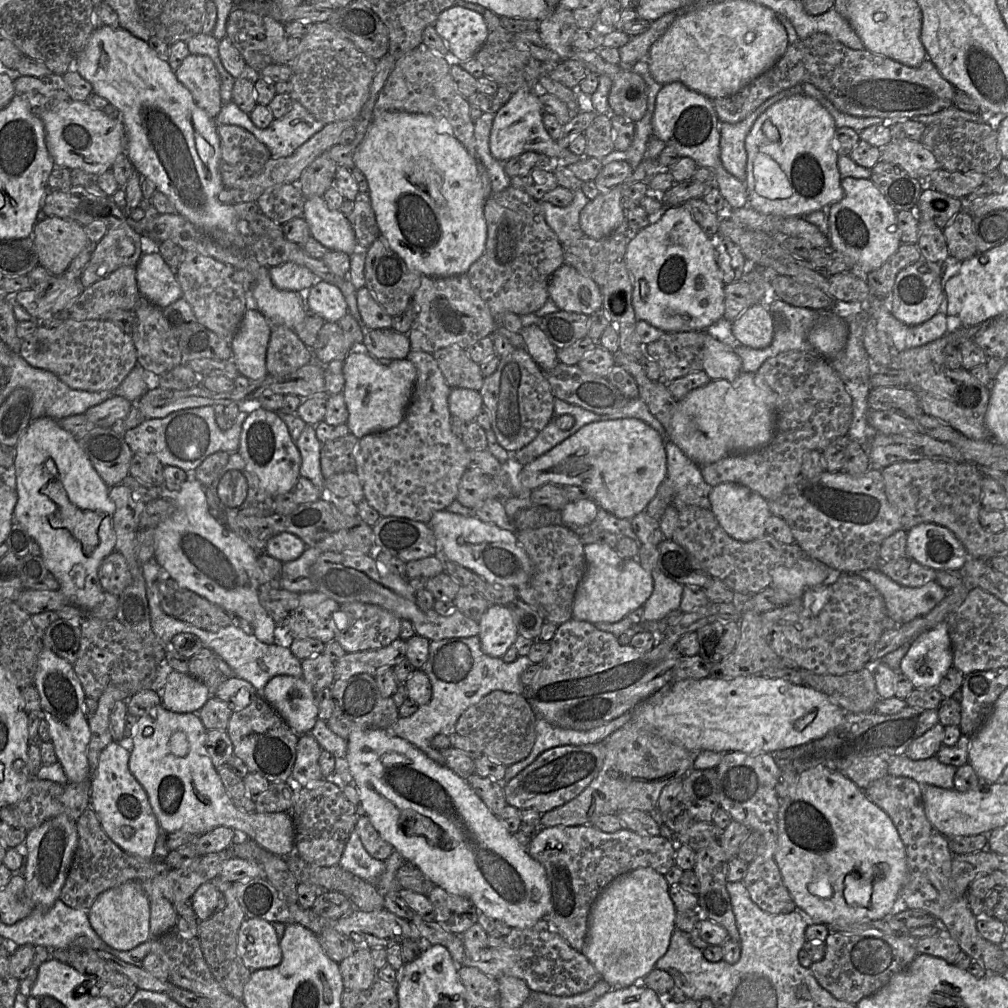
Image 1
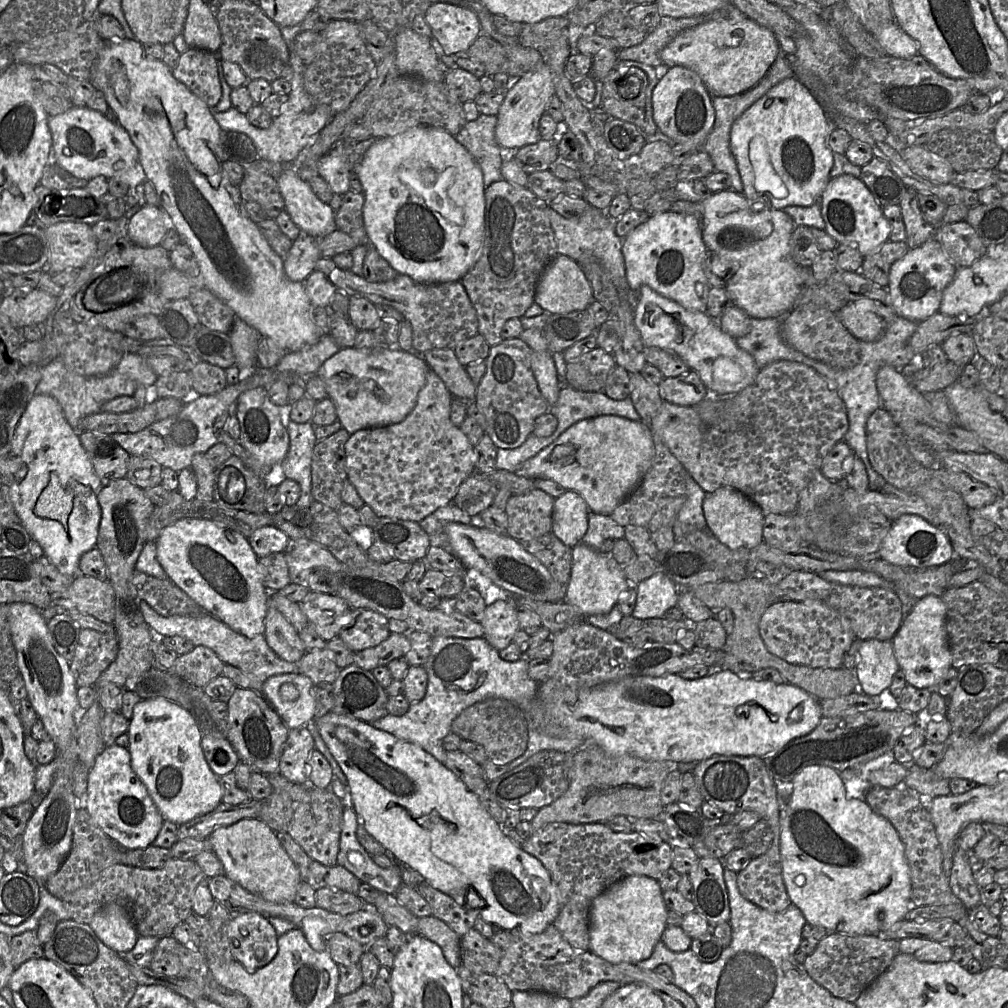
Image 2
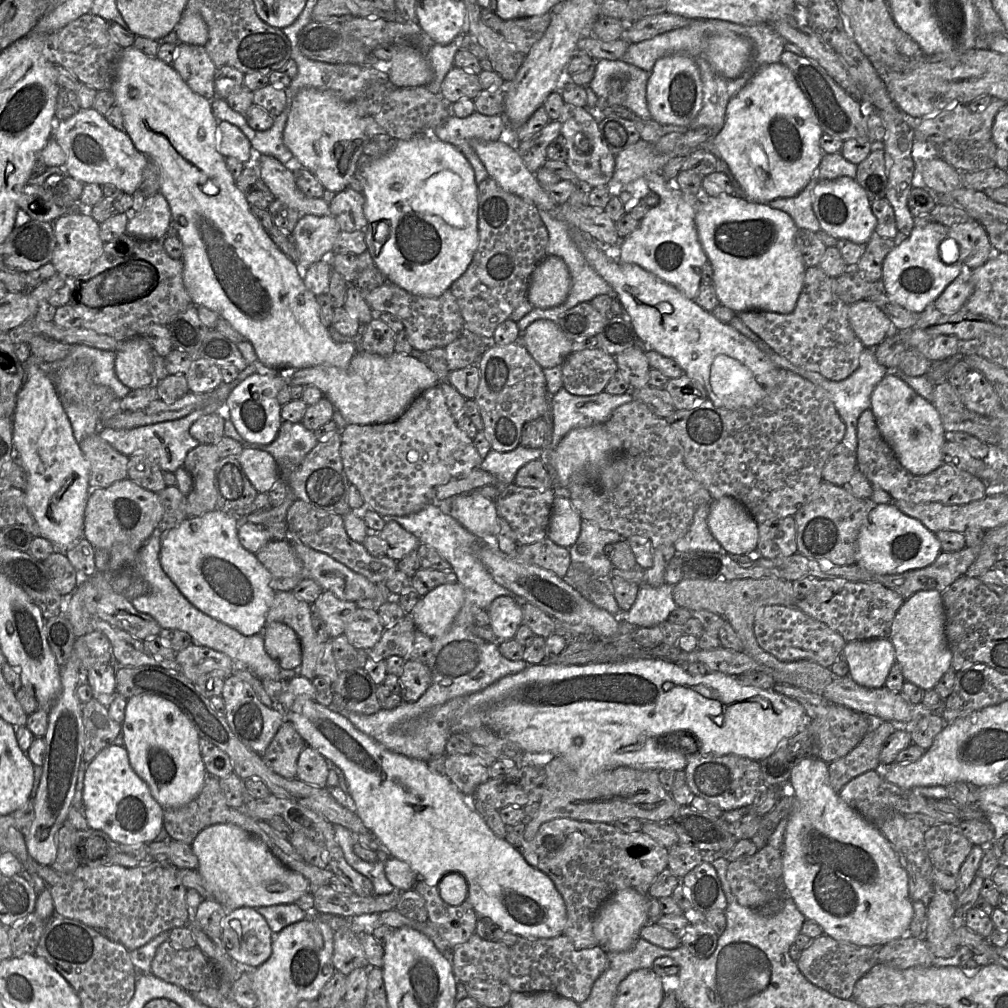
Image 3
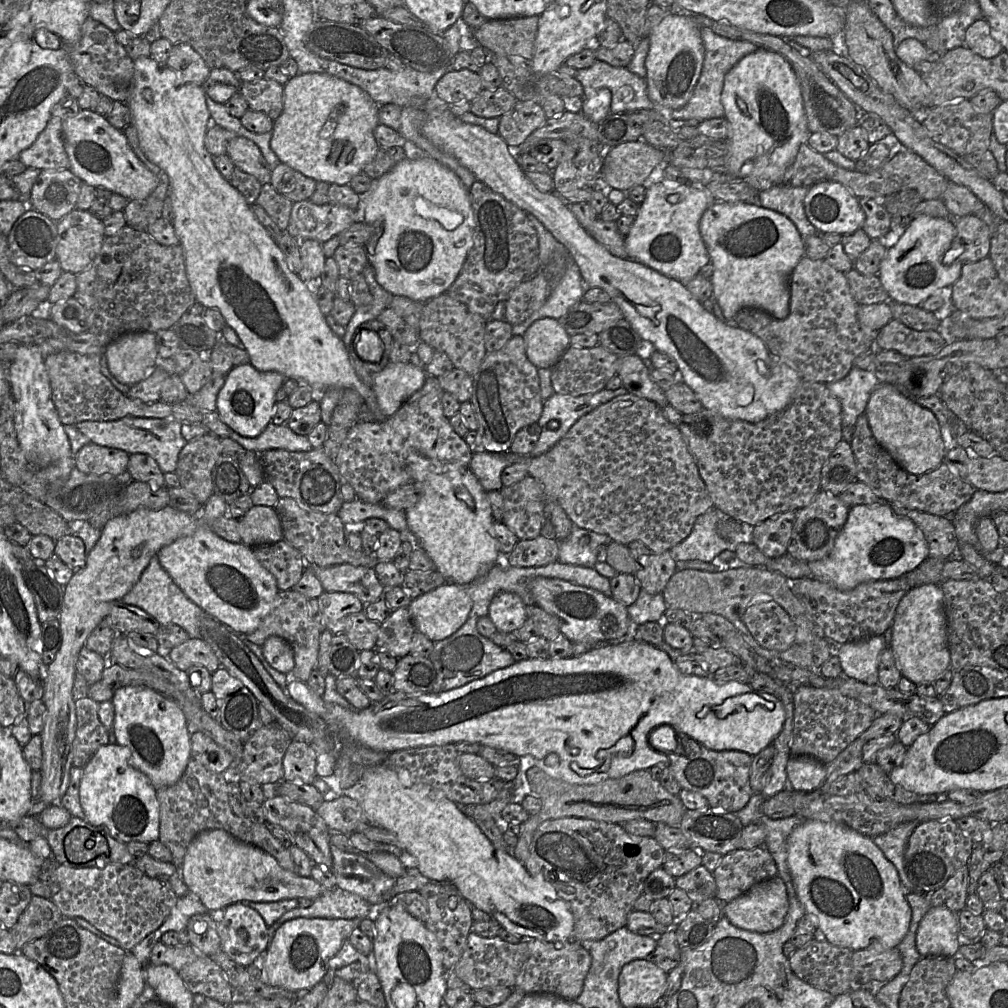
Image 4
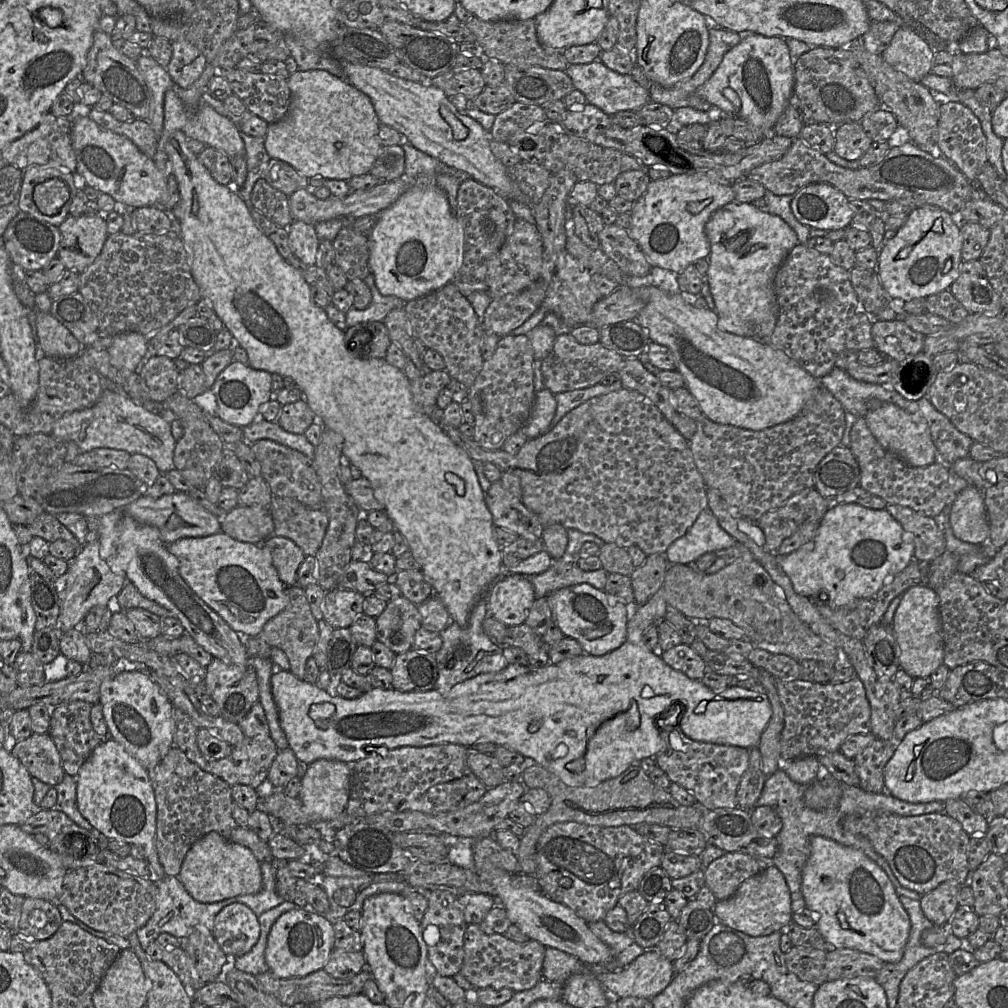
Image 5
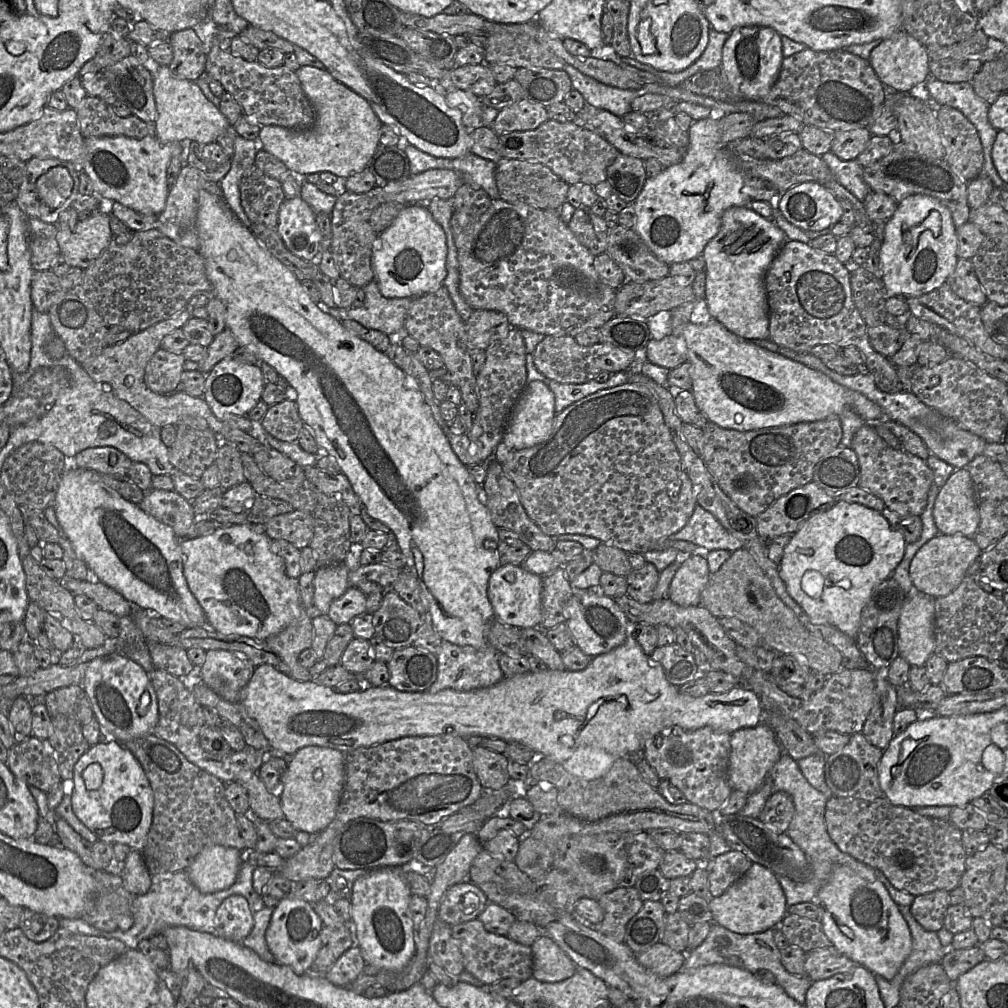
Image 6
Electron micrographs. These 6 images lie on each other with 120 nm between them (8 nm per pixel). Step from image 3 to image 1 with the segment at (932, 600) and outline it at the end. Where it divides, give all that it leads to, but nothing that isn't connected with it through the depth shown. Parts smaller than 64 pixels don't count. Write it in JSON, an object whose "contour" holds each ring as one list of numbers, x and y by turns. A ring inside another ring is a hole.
{"contour":[[942,621,911,641,907,653,901,660,899,671,910,680,915,689,927,690,937,688,950,667,952,667,952,645,947,621]]}

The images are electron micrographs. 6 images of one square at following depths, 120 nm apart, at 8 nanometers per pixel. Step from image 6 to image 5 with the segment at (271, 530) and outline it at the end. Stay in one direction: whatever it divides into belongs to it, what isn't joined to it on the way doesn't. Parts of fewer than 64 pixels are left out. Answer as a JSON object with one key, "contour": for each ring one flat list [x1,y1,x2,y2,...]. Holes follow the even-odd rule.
{"contour":[[273,496,268,510,274,522,274,536,290,539,304,553,314,556,325,536,329,519,322,509,311,509,295,499]]}

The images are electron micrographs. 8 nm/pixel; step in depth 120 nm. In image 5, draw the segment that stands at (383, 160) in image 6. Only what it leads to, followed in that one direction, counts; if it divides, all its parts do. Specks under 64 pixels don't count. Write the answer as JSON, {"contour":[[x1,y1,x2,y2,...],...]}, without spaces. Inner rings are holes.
{"contour":[[401,145,381,146,372,165,371,175,377,184,383,184,401,177,405,172,405,152]]}

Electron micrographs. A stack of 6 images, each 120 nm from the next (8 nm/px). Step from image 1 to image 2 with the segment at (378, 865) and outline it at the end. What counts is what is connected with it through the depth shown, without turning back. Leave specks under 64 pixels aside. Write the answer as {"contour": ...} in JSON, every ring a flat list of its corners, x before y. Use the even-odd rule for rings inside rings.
{"contour":[[345,806,339,842,337,864,355,875,362,883,394,895,402,885,400,863,392,852,385,850,384,855,394,861,389,868,378,866,357,839,357,814,352,806]]}

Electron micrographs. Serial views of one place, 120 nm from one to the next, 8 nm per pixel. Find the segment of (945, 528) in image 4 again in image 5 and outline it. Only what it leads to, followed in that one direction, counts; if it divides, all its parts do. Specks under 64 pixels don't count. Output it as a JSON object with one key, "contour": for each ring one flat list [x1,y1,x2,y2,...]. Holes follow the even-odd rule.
{"contour":[[887,504,884,509,912,535,916,560,932,561,945,552,944,533,934,518,900,505]]}

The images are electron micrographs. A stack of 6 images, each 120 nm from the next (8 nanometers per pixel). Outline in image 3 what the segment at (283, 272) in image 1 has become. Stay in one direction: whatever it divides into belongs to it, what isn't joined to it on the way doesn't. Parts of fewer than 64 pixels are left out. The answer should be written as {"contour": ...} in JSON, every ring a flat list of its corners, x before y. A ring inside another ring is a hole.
{"contour":[[330,214,303,215,299,218,292,238,298,250,299,267,305,269,332,254,333,245,341,229]]}

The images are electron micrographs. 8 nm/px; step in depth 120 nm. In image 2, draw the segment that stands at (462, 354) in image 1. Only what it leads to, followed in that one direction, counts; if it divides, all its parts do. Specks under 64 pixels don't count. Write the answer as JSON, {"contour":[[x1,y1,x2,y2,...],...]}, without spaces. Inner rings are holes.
{"contour":[[450,348,432,349,421,353,423,359,445,383,454,398,464,403,475,401,477,385]]}

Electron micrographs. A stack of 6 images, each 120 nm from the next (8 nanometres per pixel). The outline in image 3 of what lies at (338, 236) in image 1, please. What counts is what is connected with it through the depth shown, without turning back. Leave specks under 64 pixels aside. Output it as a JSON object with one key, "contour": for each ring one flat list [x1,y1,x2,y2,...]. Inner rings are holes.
{"contour":[[259,155,259,170,263,182,276,199,303,215,330,214,329,204,323,198,309,198,296,185,294,174,277,159]]}

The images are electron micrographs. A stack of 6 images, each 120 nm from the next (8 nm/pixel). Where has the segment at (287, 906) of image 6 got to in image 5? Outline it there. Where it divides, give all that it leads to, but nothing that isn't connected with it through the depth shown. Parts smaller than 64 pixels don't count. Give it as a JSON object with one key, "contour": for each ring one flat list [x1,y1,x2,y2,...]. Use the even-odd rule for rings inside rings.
{"contour":[[296,908,284,912,271,927,265,951,269,971,278,978,304,977,324,968,334,949,333,923,314,911]]}

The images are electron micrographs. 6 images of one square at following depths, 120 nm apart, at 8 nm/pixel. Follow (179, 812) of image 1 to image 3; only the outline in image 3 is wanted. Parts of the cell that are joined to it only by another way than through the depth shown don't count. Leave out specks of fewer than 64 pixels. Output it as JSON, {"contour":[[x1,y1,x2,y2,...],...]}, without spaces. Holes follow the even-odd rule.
{"contour":[[156,695,133,696,127,699,125,718,121,726,124,747,127,749,131,767,148,784,152,796,163,808,182,807,199,795,207,776,200,752,200,737,187,716,176,704]]}

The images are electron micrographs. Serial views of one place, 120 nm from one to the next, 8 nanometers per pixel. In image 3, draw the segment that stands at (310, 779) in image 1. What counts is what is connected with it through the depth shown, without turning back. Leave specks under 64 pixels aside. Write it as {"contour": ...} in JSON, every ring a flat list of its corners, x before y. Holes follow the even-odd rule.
{"contour":[[284,721,262,753,266,765,284,778,296,778,297,761,306,742,289,721]]}

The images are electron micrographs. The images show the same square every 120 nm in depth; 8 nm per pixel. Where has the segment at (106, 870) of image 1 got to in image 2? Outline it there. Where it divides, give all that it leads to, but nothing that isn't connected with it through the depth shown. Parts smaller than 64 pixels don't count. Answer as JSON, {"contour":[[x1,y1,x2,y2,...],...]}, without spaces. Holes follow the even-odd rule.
{"contour":[[87,808,79,809,73,826,71,850,59,870,45,882,45,886,52,895,62,899,66,894,92,885,106,868,121,864,121,852,124,850,95,823]]}

